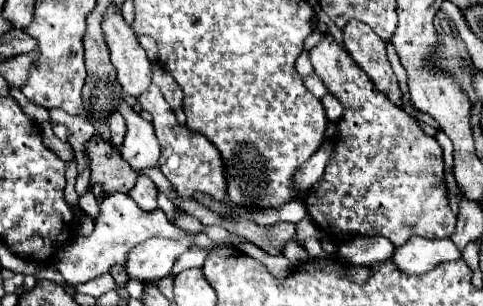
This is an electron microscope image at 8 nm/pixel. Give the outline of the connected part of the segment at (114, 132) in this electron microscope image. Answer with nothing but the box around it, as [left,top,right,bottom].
[109,114,125,148]

